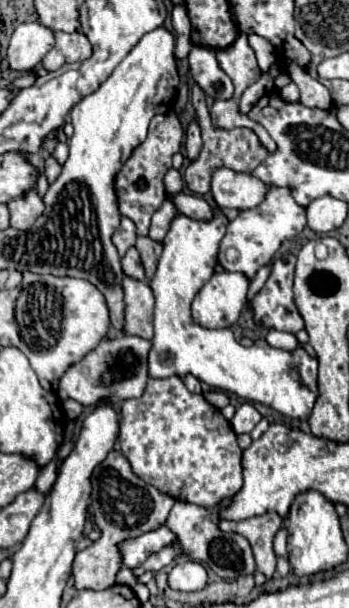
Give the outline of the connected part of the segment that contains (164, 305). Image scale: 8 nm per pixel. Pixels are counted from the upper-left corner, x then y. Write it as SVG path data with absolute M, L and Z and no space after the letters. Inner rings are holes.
M212 207L212 213L210 221L198 221L178 213L162 241L164 249L156 275L150 281L156 307L148 371L152 377L184 377L186 373L192 373L214 389L236 393L248 401L268 405L286 417L306 421L318 397L318 361L314 357L302 347L296 347L294 351L270 347L264 339L256 339L250 347L242 347L230 329L204 329L192 321L190 303L218 265L218 243L228 225L226 215L218 207Z

